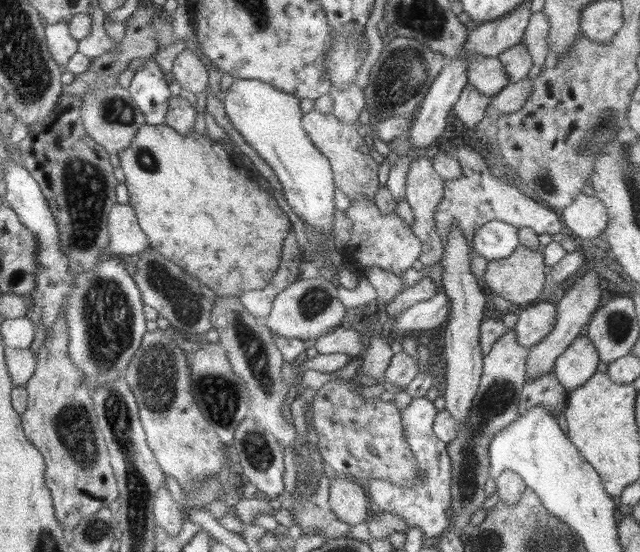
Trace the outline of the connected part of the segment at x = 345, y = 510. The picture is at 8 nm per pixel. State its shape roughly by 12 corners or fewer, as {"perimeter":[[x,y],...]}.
{"perimeter":[[336,477],[329,485],[335,516],[365,521],[368,495],[361,482]]}

